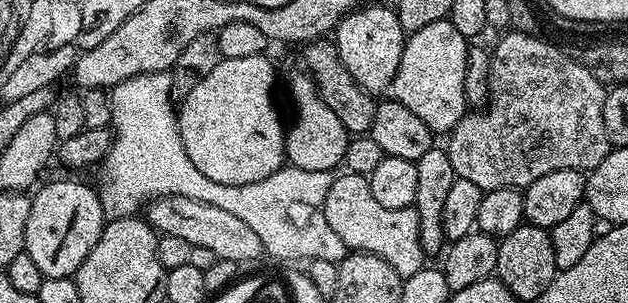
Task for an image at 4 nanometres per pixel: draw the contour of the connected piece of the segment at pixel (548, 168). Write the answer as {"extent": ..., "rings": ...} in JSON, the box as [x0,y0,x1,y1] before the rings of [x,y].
{"extent":[445,30,612,192],"rings":[[[508,30],[500,37],[500,43],[496,47],[490,48],[491,54],[491,78],[490,78],[490,102],[482,109],[472,110],[464,115],[463,120],[449,132],[448,143],[445,143],[445,150],[449,161],[453,161],[453,169],[458,178],[465,181],[473,181],[473,185],[480,187],[483,192],[493,189],[505,189],[506,187],[518,187],[525,189],[537,181],[537,177],[545,177],[545,173],[557,173],[557,169],[573,169],[590,173],[605,157],[611,152],[612,145],[609,137],[605,133],[605,97],[608,88],[595,75],[590,66],[578,63],[575,59],[570,59],[559,47],[554,47],[547,39],[538,39],[538,34],[529,31]]]}

